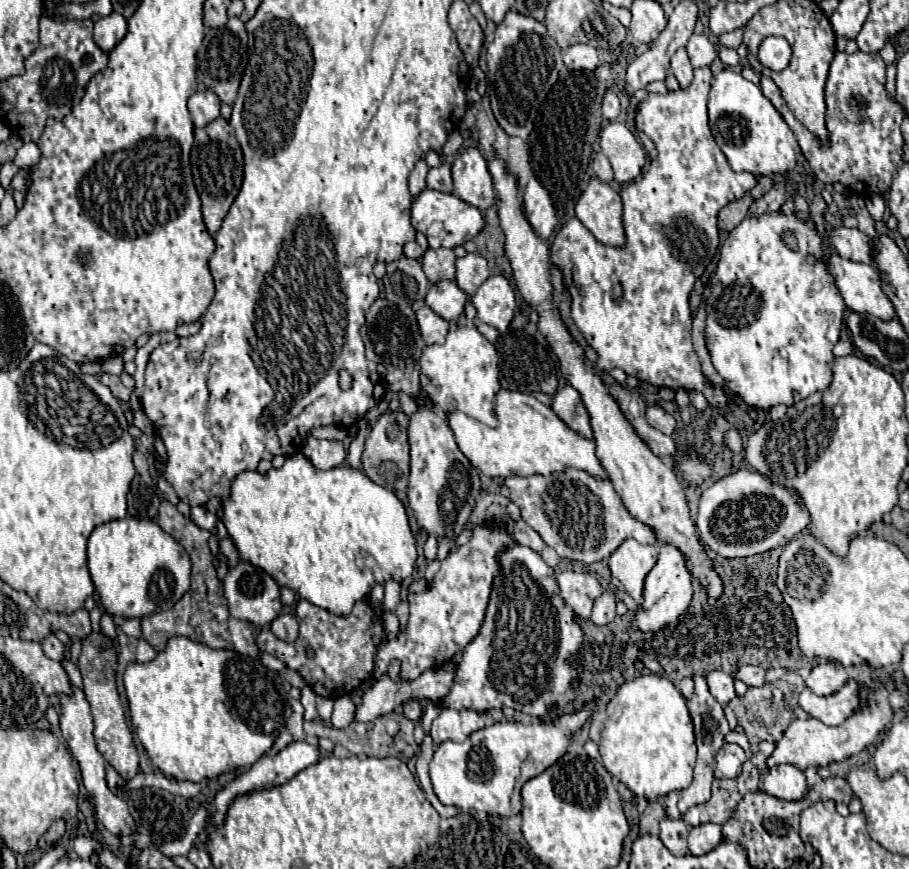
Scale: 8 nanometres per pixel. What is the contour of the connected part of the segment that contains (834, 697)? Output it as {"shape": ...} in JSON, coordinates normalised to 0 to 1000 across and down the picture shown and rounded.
{"shape":[[[933,783],[924,794],[913,801],[898,801],[891,792],[884,792],[878,799],[878,810],[887,822],[904,829],[906,833],[922,835],[944,815],[942,785]]]}

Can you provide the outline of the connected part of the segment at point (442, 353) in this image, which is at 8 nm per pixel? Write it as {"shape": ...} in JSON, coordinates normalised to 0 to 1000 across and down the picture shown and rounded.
{"shape":[[[497,375],[488,396],[475,396],[469,398],[462,410],[462,444],[473,456],[477,467],[486,470],[488,474],[506,472],[517,481],[524,481],[537,490],[546,490],[546,481],[541,476],[543,472],[543,458],[550,449],[548,440],[548,407],[541,394],[537,394],[521,375]]]}

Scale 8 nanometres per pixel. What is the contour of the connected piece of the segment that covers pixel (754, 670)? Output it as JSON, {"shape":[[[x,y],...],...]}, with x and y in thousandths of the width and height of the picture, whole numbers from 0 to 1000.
{"shape":[[[816,766],[807,778],[814,780],[816,785],[821,785],[823,789],[836,789],[840,787],[840,769],[836,766]]]}

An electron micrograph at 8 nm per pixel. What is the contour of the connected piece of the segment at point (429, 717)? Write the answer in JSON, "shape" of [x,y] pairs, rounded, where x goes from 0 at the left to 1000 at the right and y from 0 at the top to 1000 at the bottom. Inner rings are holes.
{"shape":[[[471,806],[471,811],[463,826],[463,834],[468,846],[473,843],[475,830],[477,829],[477,826],[480,826],[480,824],[482,824],[484,817],[485,812],[481,808],[475,808],[475,806]]]}

